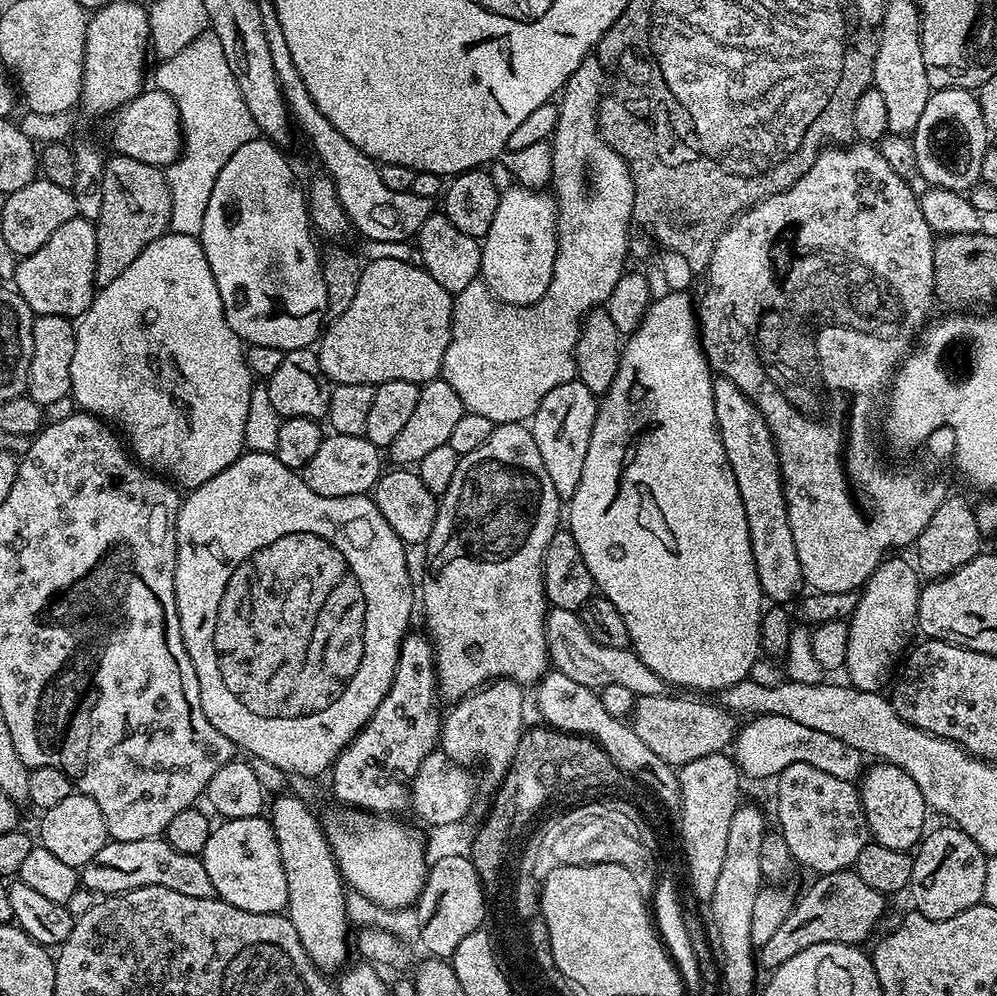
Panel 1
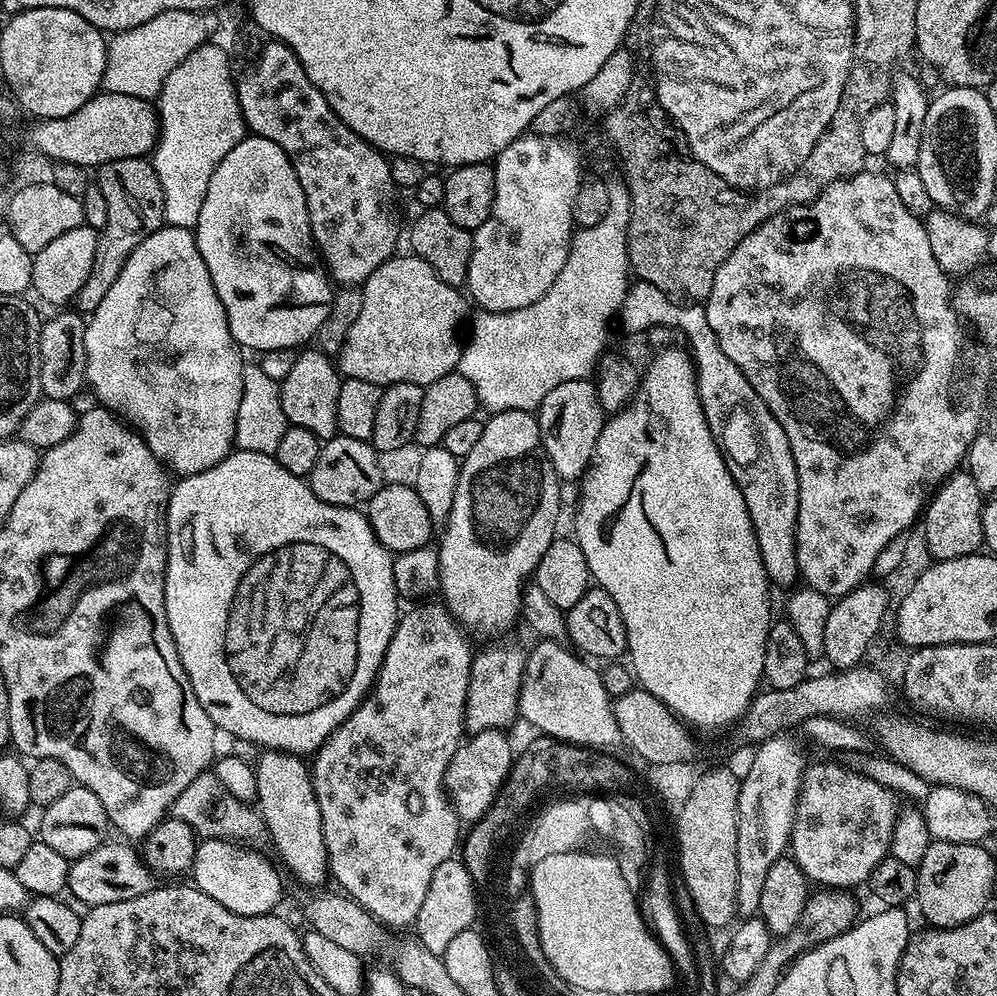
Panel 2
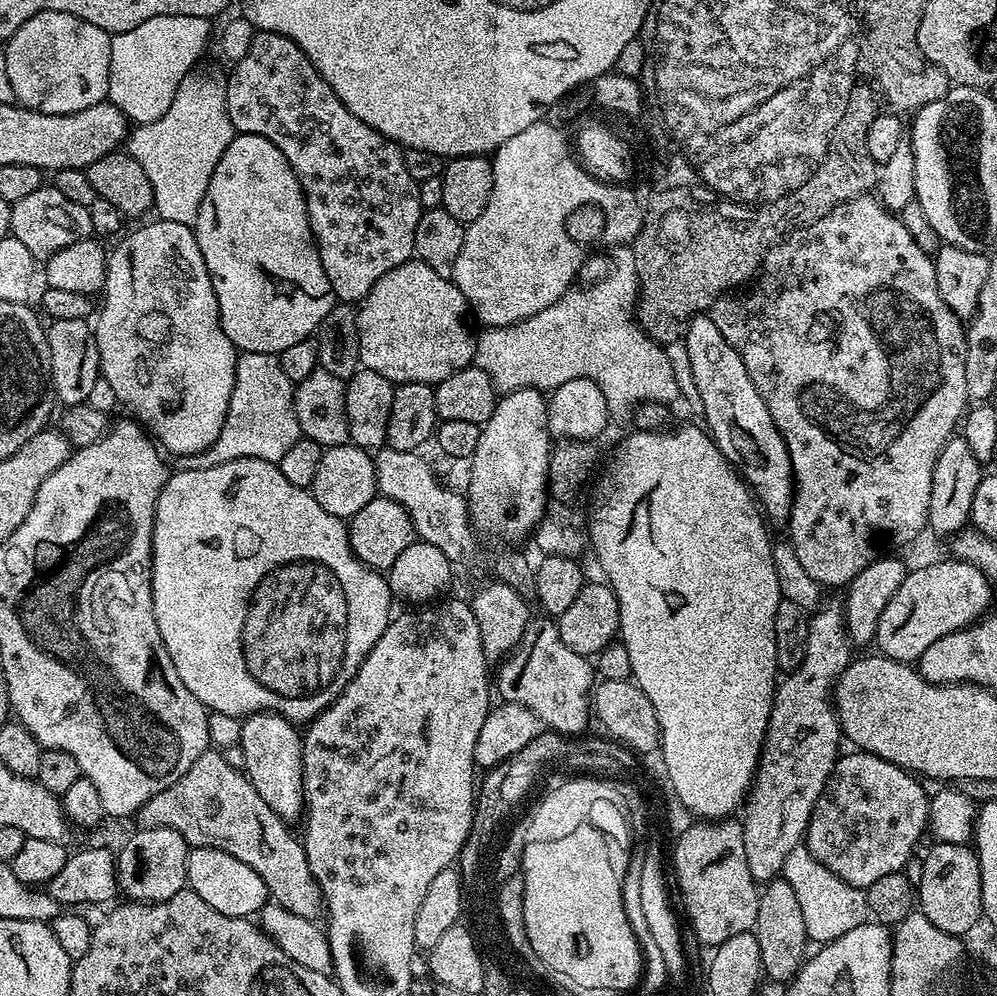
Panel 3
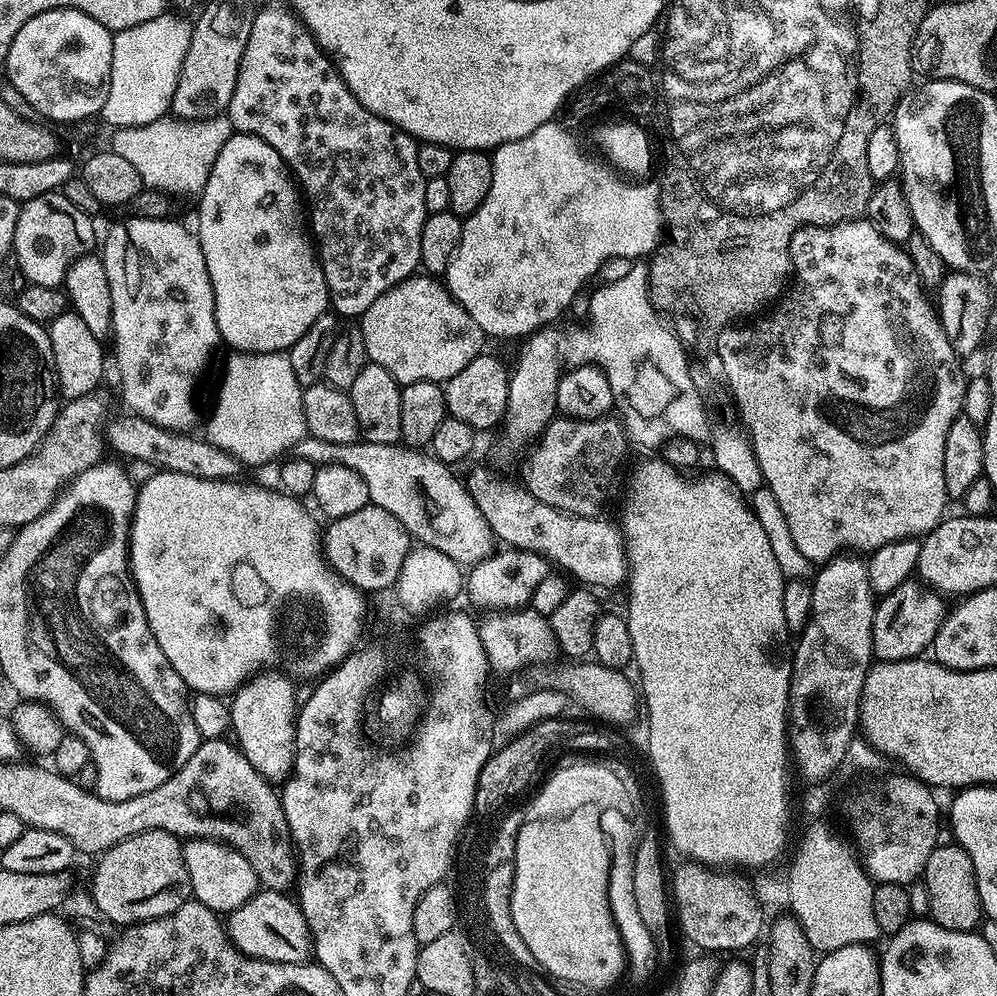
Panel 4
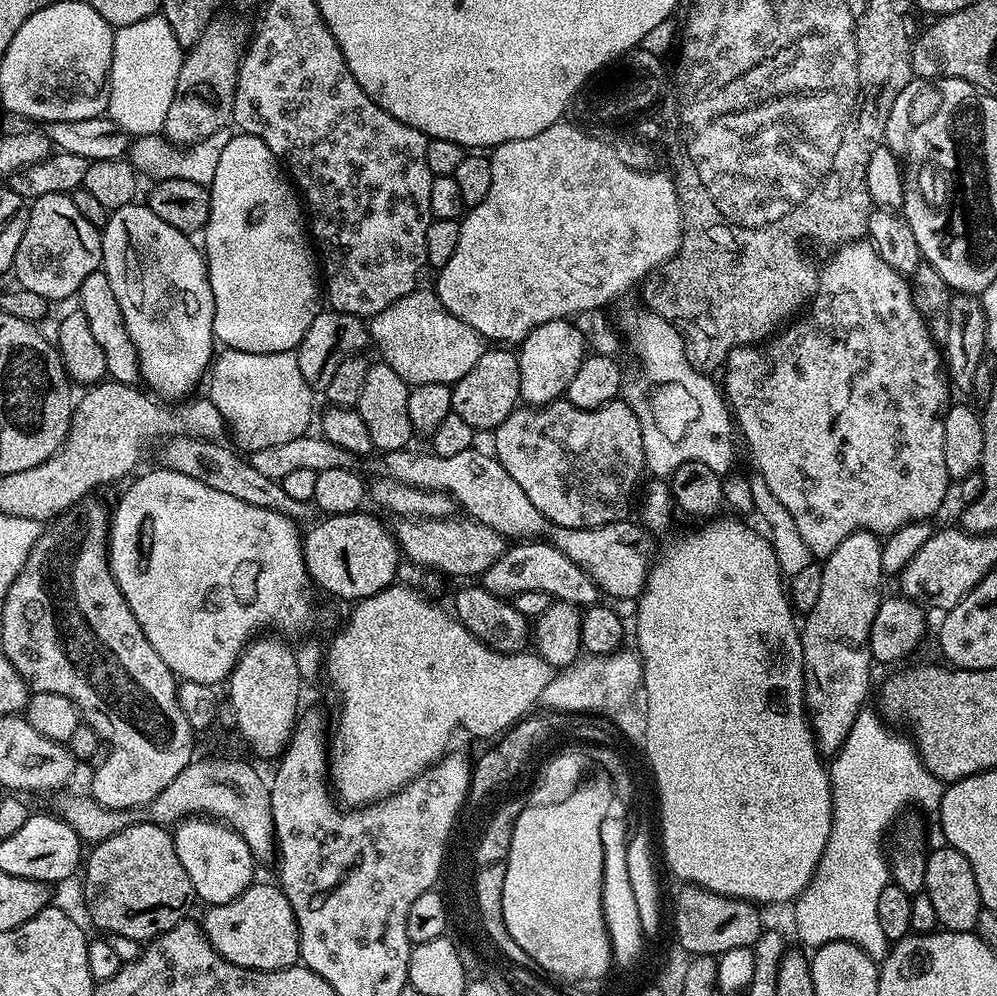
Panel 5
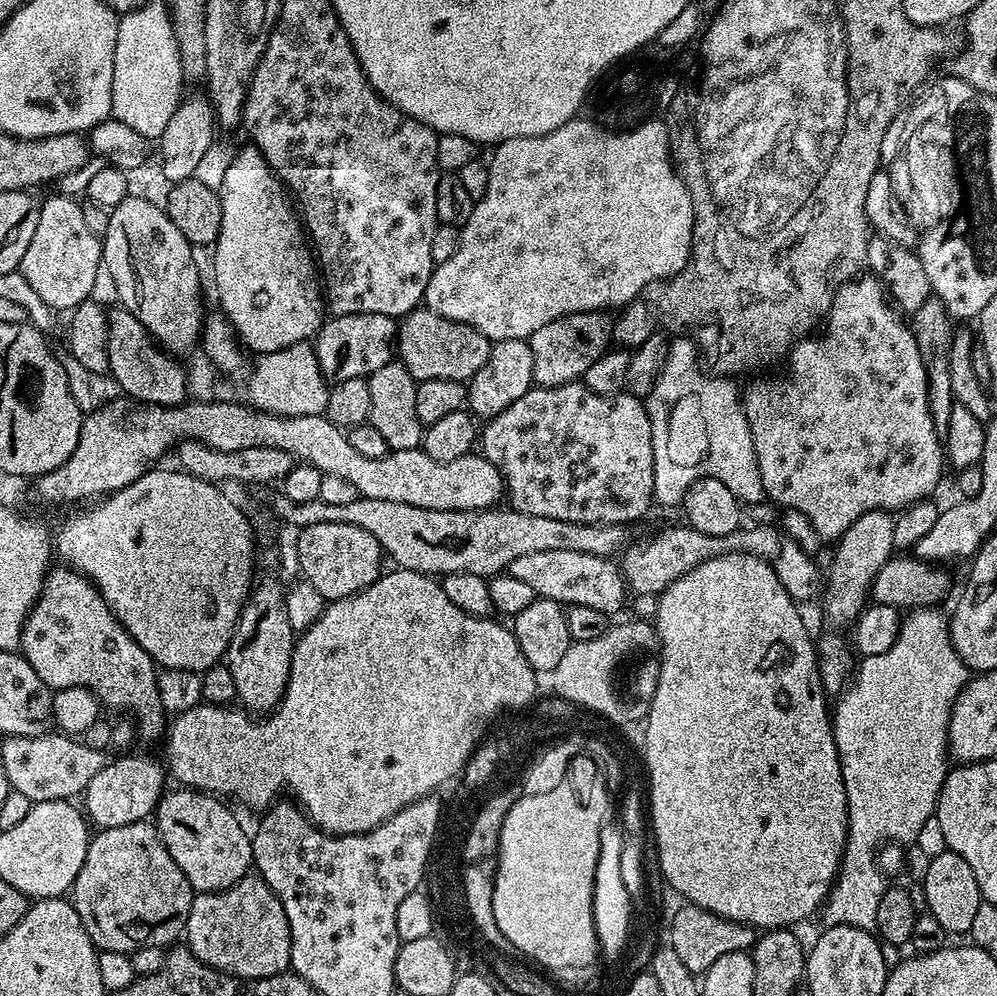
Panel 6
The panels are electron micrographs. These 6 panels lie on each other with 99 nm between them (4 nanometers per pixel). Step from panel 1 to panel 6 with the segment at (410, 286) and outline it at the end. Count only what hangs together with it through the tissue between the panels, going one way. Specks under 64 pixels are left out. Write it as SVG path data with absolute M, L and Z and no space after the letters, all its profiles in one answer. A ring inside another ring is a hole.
M421 306L399 321L394 348L398 353L399 363L404 364L406 370L410 370L410 374L418 382L430 378L450 378L467 382L474 374L478 374L478 370L482 370L482 366L486 366L486 358L490 354L492 344L478 330L462 322L442 318L437 312L431 312L426 306Z

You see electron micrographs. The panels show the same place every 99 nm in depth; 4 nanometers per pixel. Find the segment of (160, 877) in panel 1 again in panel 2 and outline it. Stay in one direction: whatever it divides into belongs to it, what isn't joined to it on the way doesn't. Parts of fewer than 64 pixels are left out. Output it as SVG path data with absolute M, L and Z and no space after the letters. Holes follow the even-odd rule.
M131 843L99 844L90 854L82 854L82 858L71 861L68 865L68 887L73 901L81 900L84 906L105 904L106 902L126 902L126 898L138 898L138 894L146 894L154 886L154 873L144 863L141 853L131 848Z

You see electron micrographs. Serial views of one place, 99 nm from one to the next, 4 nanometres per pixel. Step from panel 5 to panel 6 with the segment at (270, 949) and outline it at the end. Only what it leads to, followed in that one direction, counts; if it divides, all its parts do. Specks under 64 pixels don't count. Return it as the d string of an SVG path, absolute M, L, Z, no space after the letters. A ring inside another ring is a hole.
M256 874L243 876L225 892L201 892L193 895L188 911L186 940L187 936L186 944L193 956L218 972L238 976L241 980L261 980L267 976L277 976L280 972L289 971L292 962L292 935L286 910L282 910L282 902L274 894L274 890L270 890L268 883Z

